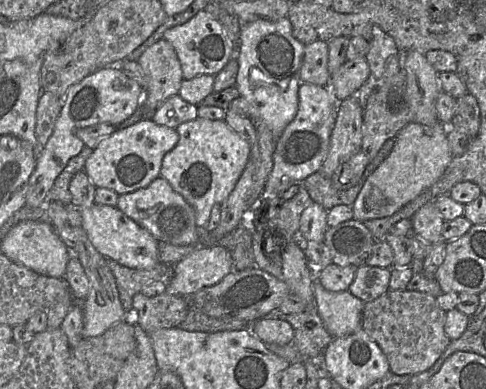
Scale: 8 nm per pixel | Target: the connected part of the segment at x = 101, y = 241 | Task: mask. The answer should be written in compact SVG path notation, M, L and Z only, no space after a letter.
M98 205L80 207L82 227L95 249L105 258L130 269L151 269L160 264L159 242L152 234L126 216L117 206Z

